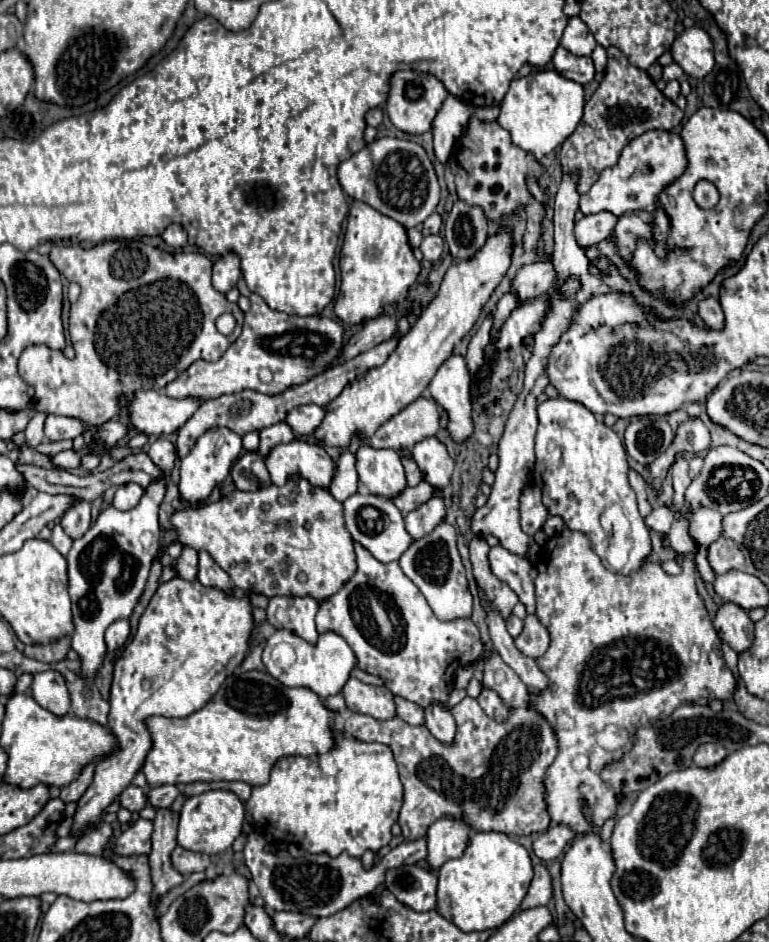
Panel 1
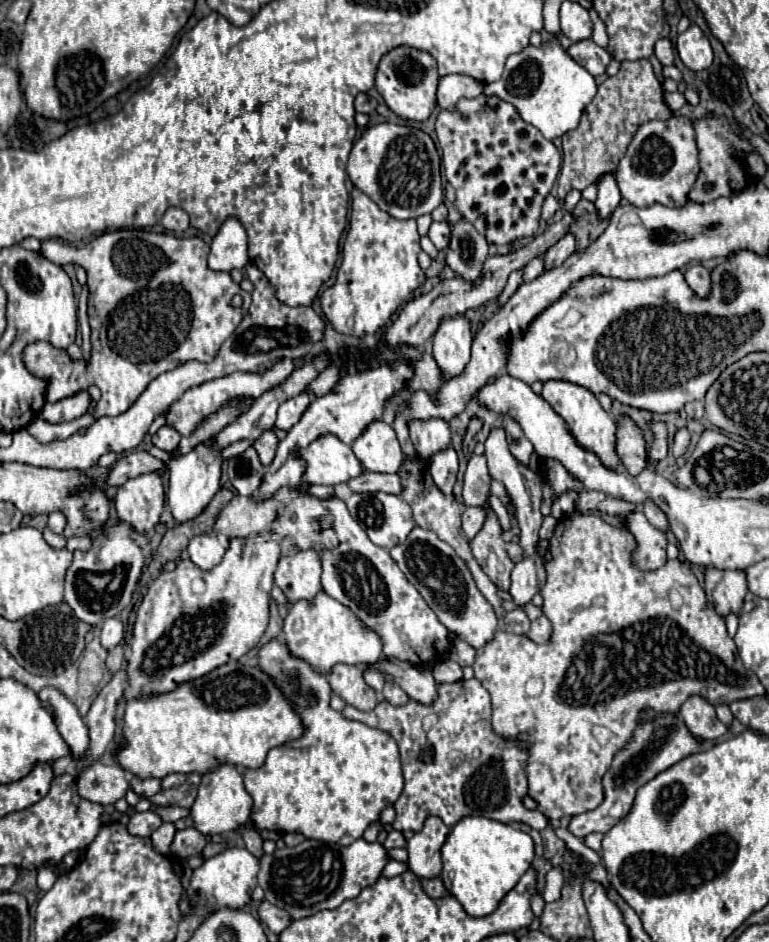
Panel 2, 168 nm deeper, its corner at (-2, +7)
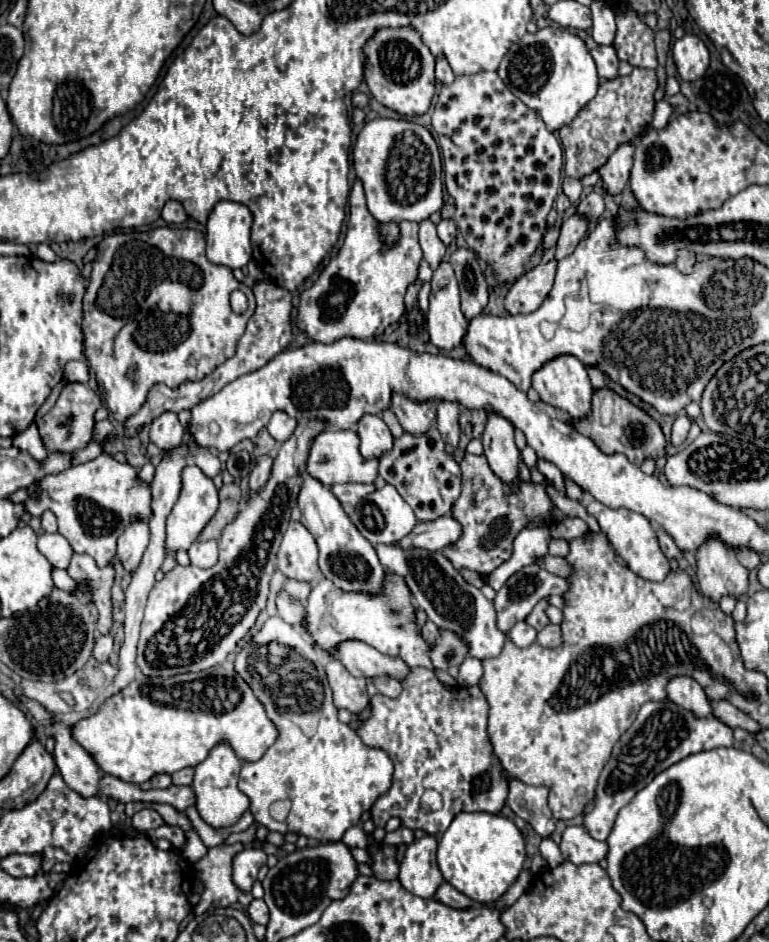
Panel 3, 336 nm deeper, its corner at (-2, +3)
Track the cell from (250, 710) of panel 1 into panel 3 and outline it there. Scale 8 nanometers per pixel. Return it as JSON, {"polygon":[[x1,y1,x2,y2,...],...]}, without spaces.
{"polygon":[[226,661,224,665,200,673,184,673,168,679,138,677,124,691,106,699,90,719,78,721,74,725,74,737,104,773,140,785,158,773,172,775,180,769,196,767,208,757,212,747,222,741,230,743,240,761,258,761,278,739,278,729,266,715,264,705,258,701,250,685,234,671,234,663]]}

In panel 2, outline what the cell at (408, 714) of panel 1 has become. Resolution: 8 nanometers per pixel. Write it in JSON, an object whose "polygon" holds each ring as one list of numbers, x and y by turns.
{"polygon":[[386,681,384,685,384,699,390,701,392,705,404,705,408,701,408,695,400,689,400,685,396,685,394,681]]}

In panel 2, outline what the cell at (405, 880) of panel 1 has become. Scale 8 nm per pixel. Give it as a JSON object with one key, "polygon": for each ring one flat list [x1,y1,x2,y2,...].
{"polygon":[[434,877,434,879,424,879,424,881,422,881,422,887,424,887,426,895,428,895,428,897,432,897,432,899,438,899,438,897,448,895,448,891,444,889,444,883,440,881,440,877]]}

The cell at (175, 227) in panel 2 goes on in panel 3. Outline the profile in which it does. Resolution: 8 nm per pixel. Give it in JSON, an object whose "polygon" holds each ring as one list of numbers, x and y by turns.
{"polygon":[[168,201,162,209,162,219,168,225,182,225,186,221,186,211,178,201]]}

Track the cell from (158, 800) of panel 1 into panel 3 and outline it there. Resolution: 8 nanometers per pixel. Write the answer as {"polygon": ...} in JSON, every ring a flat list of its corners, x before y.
{"polygon":[[180,769,176,773,172,773,172,785,192,785,192,777,194,777,194,769]]}

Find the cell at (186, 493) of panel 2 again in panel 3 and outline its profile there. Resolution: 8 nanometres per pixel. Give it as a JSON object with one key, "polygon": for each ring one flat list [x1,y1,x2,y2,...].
{"polygon":[[190,465,182,471,182,491,180,497,172,509,172,513,168,515,168,523,166,523,166,549,168,551,178,551,178,549,188,549,198,533,204,529,204,525,212,519,212,515,218,509,218,489,214,485,214,481,210,477,206,477,198,467]]}

